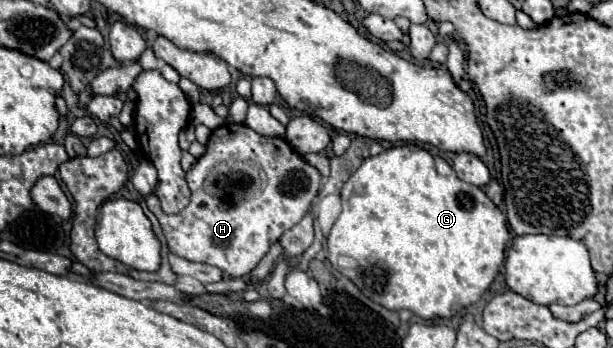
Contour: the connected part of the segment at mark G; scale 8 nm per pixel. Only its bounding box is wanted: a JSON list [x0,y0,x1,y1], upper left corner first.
[328,143,510,321]

